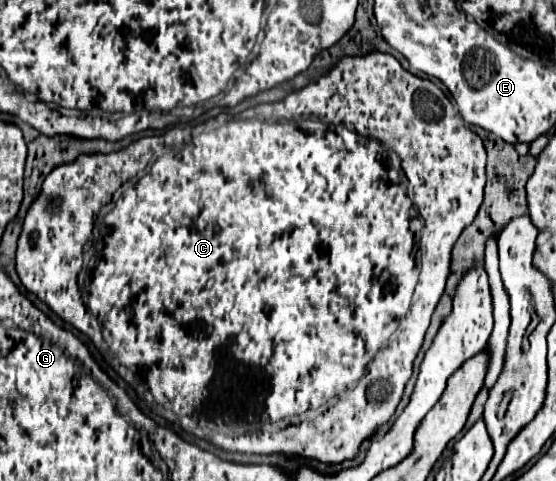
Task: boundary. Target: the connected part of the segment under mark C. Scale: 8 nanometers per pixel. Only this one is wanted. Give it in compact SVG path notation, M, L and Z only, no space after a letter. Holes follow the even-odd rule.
M372 50L366 56L342 56L330 72L318 78L318 82L310 82L302 90L288 94L279 102L259 104L254 110L260 120L230 120L222 126L219 124L216 130L192 134L190 140L180 146L176 144L180 142L182 134L170 140L158 140L158 136L144 136L130 146L112 152L112 160L110 154L82 154L78 160L74 160L74 164L60 164L58 168L54 168L54 172L50 172L50 176L46 176L46 180L42 182L42 190L32 200L22 222L22 234L18 238L16 250L16 272L28 292L36 294L64 322L84 332L96 344L96 348L100 348L102 356L110 358L110 348L110 352L114 354L114 358L120 360L120 364L144 370L148 390L154 396L156 404L172 410L178 418L188 418L188 432L196 438L204 438L228 452L262 456L284 454L302 456L324 464L342 464L344 460L354 460L358 456L362 442L372 438L376 430L392 418L396 406L402 400L404 386L412 376L414 360L422 348L430 316L444 292L450 274L453 246L460 238L462 230L472 224L483 202L486 150L482 138L458 120L458 114L452 104L448 112L448 98L434 82L410 74L400 66L394 56L378 50ZM388 150L394 150L400 156L402 172L392 166ZM154 160L156 164L152 164L150 170L136 184L128 186L118 196L114 208L100 222L108 228L108 232L102 240L102 248L92 254L86 266L86 306L76 284L76 276L82 270L82 256L92 236L94 214L100 210L102 204L112 198L112 194L126 180L130 180L136 172L140 172L140 168L144 170L148 162Z

